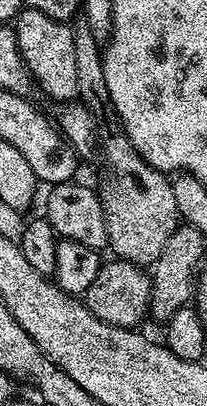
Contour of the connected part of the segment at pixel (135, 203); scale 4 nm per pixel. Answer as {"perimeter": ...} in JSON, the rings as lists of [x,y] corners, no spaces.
{"perimeter":[[[79,22],[73,28],[75,37],[73,38],[73,51],[75,51],[77,61],[77,97],[78,103],[83,105],[95,123],[97,133],[98,151],[103,151],[103,160],[107,163],[107,177],[103,180],[103,188],[98,189],[99,201],[103,204],[105,210],[105,226],[107,227],[107,242],[112,252],[118,259],[127,260],[130,264],[140,266],[154,265],[157,258],[161,258],[161,250],[165,250],[165,242],[173,238],[173,230],[177,230],[181,223],[179,211],[177,210],[177,198],[173,198],[171,189],[172,181],[164,173],[158,172],[137,150],[133,150],[133,142],[123,129],[123,123],[117,118],[117,114],[111,105],[109,98],[109,86],[105,86],[105,70],[103,69],[103,54],[101,46],[89,34],[89,26]]]}

